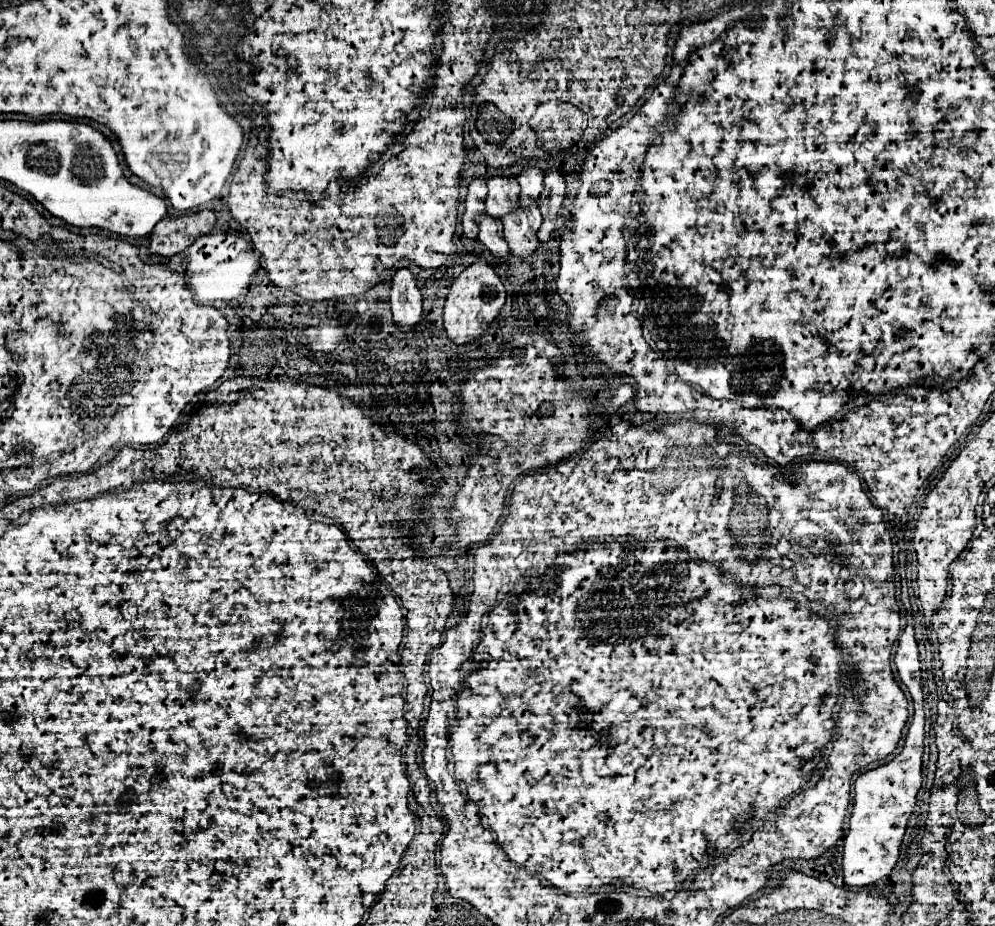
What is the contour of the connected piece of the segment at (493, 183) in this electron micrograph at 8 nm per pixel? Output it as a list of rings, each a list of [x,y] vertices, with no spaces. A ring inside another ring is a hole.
[[[494,175],[486,179],[488,197],[486,197],[486,213],[492,217],[502,217],[514,207],[518,207],[518,181],[512,175]]]

